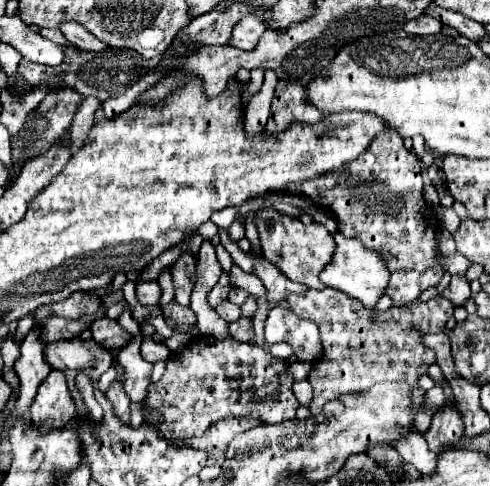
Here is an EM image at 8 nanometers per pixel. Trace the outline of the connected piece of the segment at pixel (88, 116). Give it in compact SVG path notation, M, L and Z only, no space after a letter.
M84 98L84 100L80 102L80 106L78 106L78 110L76 110L76 116L74 116L74 120L72 120L72 126L70 126L70 128L74 128L74 132L76 132L76 136L72 136L72 144L74 144L76 148L84 142L84 138L86 138L88 132L90 132L90 128L94 126L94 112L96 112L100 106L102 106L102 102L100 102L98 98Z

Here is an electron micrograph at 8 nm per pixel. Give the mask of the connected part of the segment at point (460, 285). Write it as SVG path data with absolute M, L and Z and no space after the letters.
M452 276L448 288L442 292L442 296L448 298L452 304L462 306L462 304L472 296L472 292L470 292L470 282L466 280L466 276Z

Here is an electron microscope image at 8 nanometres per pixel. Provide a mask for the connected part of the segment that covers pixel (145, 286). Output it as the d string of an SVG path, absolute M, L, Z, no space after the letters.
M140 282L136 286L136 296L142 304L158 304L160 294L162 294L162 290L160 290L158 282Z

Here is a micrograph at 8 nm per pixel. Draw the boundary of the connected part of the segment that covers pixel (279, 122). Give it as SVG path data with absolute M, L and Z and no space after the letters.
M278 80L276 90L274 90L274 98L272 98L270 118L268 118L264 132L278 134L280 130L286 130L288 126L292 126L296 122L314 124L324 118L316 112L318 110L304 104L304 86L290 84L286 80Z

